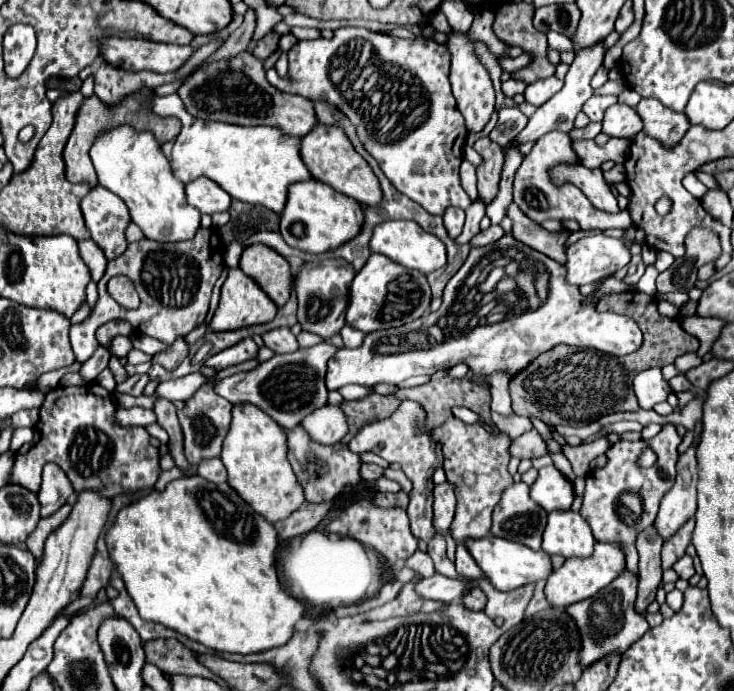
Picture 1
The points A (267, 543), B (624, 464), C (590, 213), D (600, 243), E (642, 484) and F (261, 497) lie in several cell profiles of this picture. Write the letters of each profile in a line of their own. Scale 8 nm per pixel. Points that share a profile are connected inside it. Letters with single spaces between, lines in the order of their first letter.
A
B E
C
D
F

